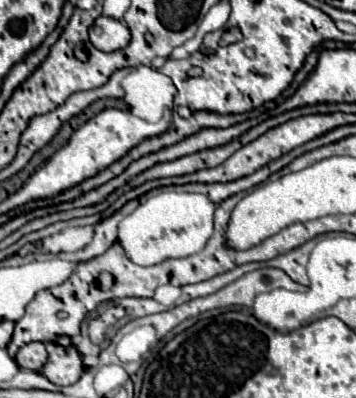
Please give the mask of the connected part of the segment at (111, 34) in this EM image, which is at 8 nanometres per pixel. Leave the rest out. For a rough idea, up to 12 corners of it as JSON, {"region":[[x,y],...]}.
{"region":[[100,16],[90,26],[90,42],[102,52],[126,48],[130,28]]}

